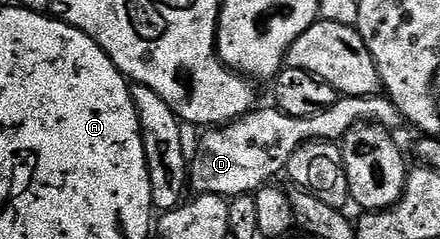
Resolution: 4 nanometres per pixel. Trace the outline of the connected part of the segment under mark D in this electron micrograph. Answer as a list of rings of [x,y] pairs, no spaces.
[[[387,96],[370,98],[337,97],[334,104],[317,109],[315,114],[299,118],[286,116],[279,108],[257,108],[219,128],[212,128],[200,142],[196,158],[190,162],[190,186],[196,194],[219,194],[226,199],[239,194],[255,194],[261,186],[271,183],[275,174],[285,173],[290,156],[308,142],[339,143],[352,126],[372,122],[393,132],[405,125],[404,117]]]

